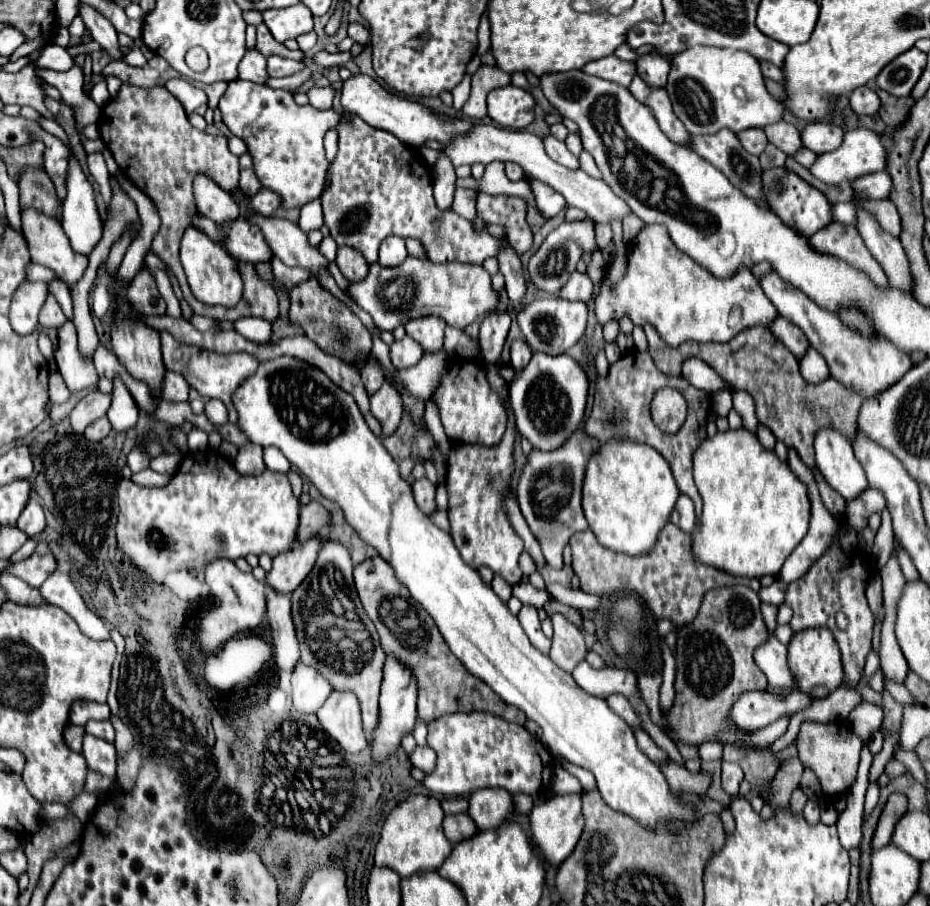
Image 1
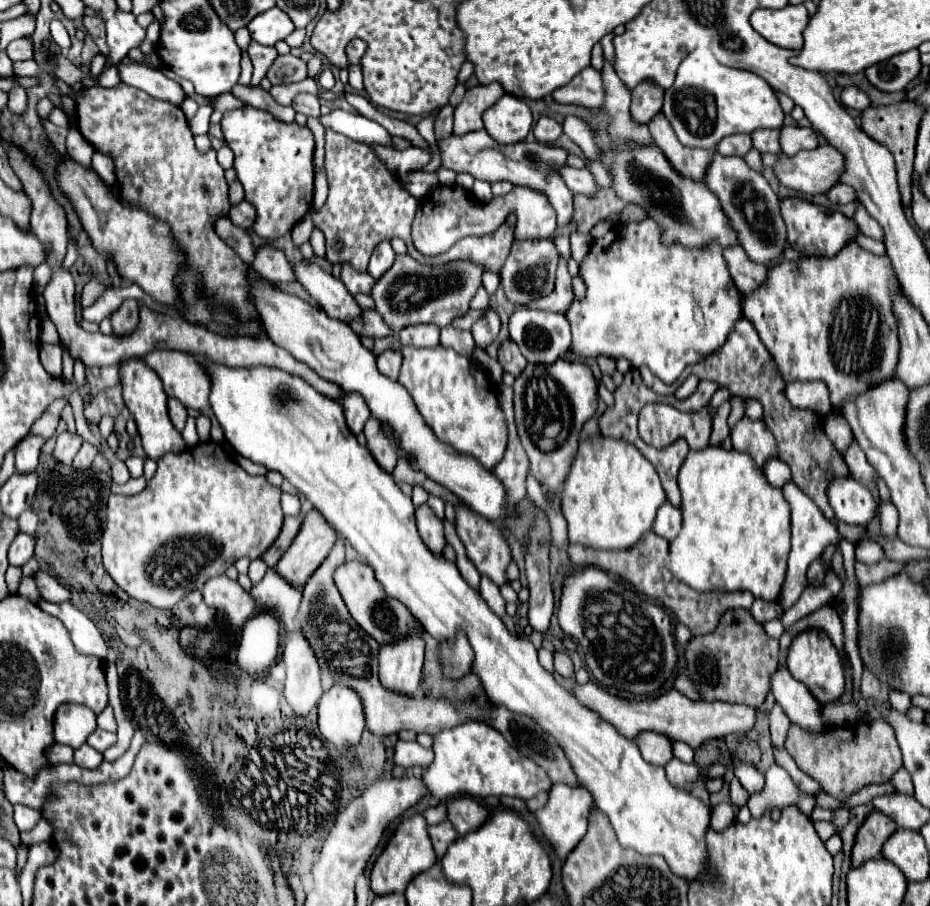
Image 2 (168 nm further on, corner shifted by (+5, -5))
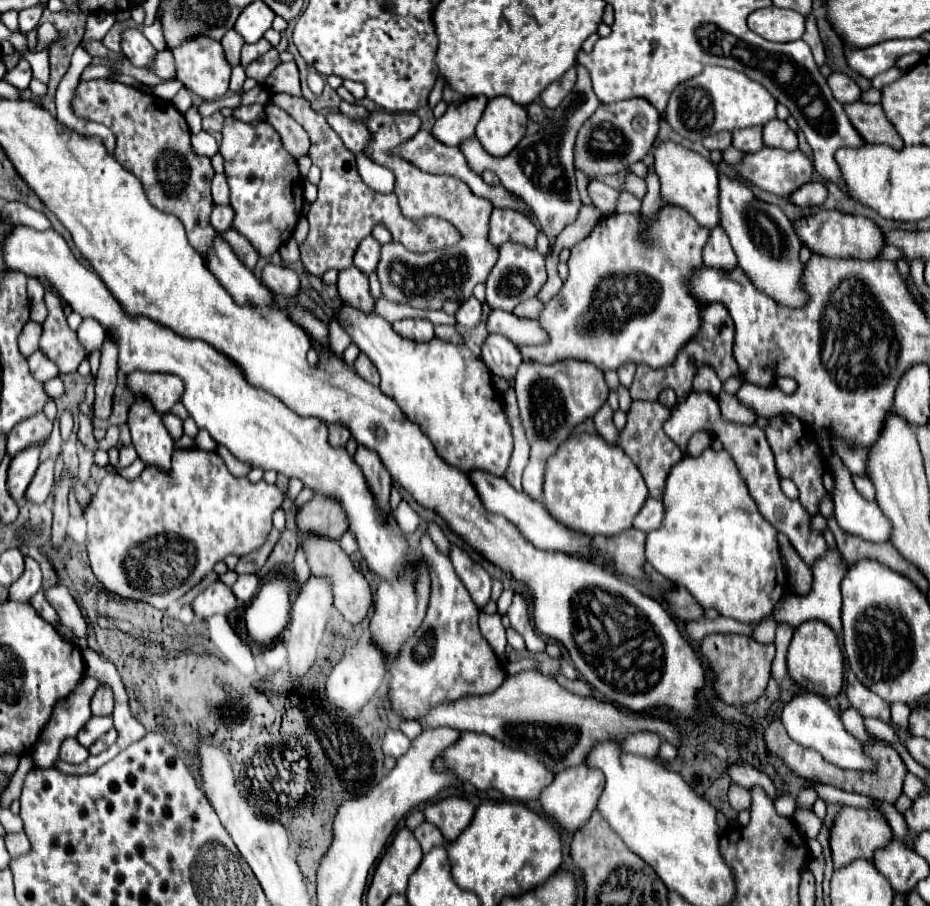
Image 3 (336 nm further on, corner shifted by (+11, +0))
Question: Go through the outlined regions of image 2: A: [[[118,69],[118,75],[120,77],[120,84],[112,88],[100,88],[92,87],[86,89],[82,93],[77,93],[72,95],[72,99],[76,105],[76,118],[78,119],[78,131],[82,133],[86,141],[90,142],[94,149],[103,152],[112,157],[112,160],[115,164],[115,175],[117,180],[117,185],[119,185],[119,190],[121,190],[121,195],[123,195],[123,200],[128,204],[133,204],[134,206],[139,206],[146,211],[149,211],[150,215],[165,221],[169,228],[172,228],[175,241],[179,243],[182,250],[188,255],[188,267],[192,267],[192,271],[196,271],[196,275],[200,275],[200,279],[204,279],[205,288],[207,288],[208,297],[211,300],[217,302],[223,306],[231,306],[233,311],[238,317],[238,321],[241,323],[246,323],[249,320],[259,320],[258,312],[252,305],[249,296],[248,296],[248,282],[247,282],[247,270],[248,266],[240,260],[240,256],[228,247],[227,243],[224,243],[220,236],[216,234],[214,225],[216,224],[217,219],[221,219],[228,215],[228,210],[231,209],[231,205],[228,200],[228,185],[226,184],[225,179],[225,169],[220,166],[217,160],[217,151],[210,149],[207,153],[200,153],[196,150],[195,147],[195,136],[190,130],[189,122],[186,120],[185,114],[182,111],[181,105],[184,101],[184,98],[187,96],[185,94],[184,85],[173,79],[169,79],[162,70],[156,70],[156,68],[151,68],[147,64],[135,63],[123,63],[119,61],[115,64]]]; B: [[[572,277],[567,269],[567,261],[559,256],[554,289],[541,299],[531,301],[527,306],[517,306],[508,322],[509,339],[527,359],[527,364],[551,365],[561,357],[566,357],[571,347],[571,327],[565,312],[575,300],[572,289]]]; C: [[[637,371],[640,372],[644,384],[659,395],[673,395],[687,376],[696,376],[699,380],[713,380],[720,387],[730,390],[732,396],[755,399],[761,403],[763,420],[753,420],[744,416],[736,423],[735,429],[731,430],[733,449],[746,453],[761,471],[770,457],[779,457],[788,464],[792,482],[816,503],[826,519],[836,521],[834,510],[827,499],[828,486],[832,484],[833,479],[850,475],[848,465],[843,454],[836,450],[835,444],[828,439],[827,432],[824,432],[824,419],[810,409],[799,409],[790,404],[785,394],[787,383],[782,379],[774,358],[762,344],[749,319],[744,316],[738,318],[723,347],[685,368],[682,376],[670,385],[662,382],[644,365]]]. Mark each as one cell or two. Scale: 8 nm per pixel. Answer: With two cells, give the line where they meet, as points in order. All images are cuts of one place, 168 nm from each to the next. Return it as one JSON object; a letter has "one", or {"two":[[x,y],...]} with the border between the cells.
{"A":{"two":[[121,82],[136,86],[154,98],[160,98],[180,106]]},"B":{"two":[[526,307],[545,310],[564,313]]},"C":{"two":[[763,420],[762,422],[775,439],[778,456]]}}

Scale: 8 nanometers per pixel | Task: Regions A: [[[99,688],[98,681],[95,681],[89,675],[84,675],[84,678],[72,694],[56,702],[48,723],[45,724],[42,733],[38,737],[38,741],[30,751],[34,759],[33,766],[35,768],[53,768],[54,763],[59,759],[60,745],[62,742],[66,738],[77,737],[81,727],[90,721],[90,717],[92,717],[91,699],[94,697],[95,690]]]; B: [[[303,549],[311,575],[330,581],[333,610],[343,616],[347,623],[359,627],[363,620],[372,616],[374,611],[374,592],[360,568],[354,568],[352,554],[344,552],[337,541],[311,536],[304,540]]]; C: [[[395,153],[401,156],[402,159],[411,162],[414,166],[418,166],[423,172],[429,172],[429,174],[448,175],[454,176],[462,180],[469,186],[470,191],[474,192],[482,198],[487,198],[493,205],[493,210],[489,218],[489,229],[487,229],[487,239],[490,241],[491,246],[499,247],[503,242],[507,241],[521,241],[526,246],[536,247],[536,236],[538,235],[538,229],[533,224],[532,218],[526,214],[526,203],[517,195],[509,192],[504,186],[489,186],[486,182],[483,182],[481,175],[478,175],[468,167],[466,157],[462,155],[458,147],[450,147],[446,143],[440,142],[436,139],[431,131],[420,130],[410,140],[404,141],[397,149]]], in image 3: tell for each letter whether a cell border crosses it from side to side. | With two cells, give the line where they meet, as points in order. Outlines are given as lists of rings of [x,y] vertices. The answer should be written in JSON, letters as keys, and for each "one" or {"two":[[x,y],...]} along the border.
{"A":"one","B":"one","C":{"two":[[493,207],[512,207],[517,211],[525,213]]}}

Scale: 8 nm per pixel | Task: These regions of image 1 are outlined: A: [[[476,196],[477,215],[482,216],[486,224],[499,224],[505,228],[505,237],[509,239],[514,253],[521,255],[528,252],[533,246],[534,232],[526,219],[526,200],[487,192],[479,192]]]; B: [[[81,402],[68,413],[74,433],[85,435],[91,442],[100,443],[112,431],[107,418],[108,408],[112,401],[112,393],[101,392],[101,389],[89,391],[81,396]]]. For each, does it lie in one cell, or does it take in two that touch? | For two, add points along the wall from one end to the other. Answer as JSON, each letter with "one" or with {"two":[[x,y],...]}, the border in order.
{"A":"one","B":{"two":[[106,415],[104,414],[91,421],[85,427],[84,434]]}}

